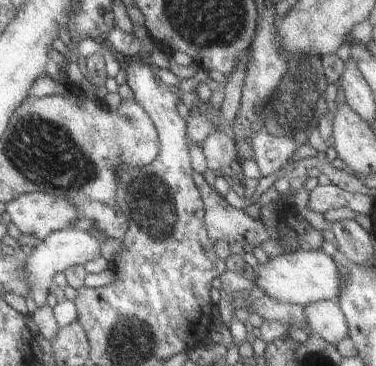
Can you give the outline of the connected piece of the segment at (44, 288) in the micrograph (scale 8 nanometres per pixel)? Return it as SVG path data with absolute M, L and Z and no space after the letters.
M78 228L60 229L48 236L44 237L42 242L37 242L27 252L22 266L20 266L20 274L18 278L28 286L30 297L37 306L46 303L46 295L48 292L48 284L52 283L53 275L56 272L63 271L66 267L72 265L83 265L100 255L100 241L93 237L91 232Z

